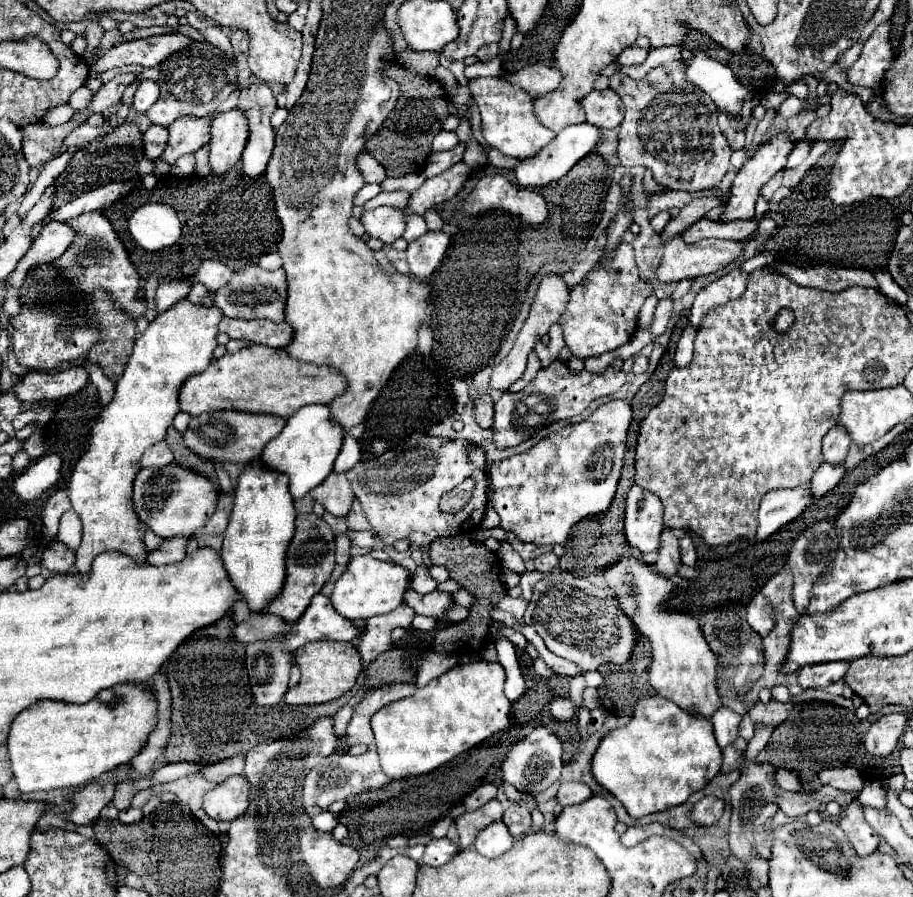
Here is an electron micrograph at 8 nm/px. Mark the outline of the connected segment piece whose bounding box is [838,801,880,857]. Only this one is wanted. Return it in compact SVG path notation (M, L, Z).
M858 801L848 803L838 819L838 827L846 833L858 855L872 855L880 843L880 837L864 819L864 807Z

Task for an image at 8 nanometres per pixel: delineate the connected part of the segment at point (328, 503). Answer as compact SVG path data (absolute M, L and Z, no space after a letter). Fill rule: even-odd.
M332 471L324 479L324 483L320 483L318 487L314 487L310 491L310 495L318 503L322 503L328 513L332 513L336 517L346 517L348 511L350 511L352 499L354 499L354 493L350 489L348 479L342 473L336 473L336 471Z

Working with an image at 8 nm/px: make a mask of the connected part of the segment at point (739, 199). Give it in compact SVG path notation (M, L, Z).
M778 135L778 137L770 139L770 141L766 141L766 143L754 153L754 157L738 171L738 175L736 175L736 179L734 179L728 205L726 205L726 209L724 209L722 217L720 217L722 221L752 219L752 217L754 217L754 205L756 205L756 199L758 199L758 195L760 195L762 185L764 185L772 175L776 175L778 171L784 169L786 157L788 157L788 153L792 151L792 147L794 147L794 145L792 145L792 139L790 139L790 137Z

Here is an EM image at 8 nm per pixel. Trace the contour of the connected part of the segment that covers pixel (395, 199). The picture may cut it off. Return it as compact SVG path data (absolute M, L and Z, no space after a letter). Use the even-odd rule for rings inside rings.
M394 191L394 193L380 193L378 197L374 197L372 201L368 201L366 205L364 205L364 209L374 209L374 207L378 207L378 205L392 205L392 207L396 207L396 209L402 209L402 207L406 207L408 205L408 193L404 193L404 191Z

